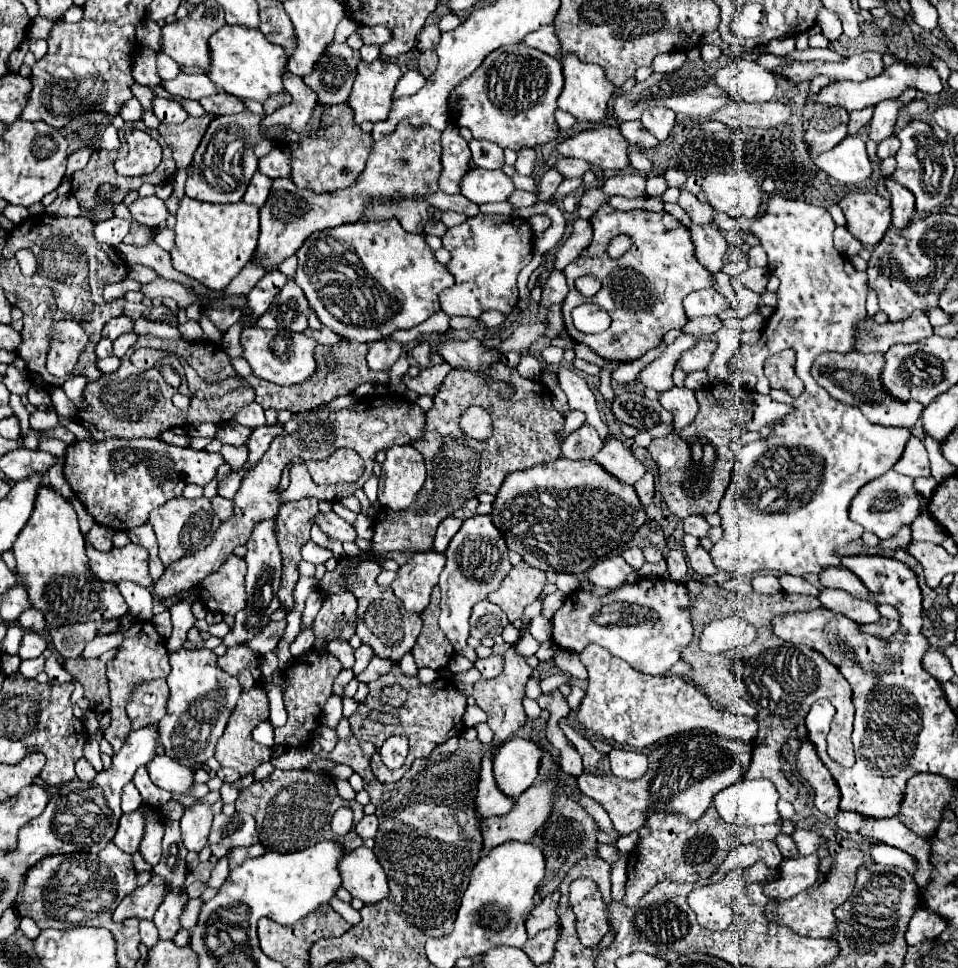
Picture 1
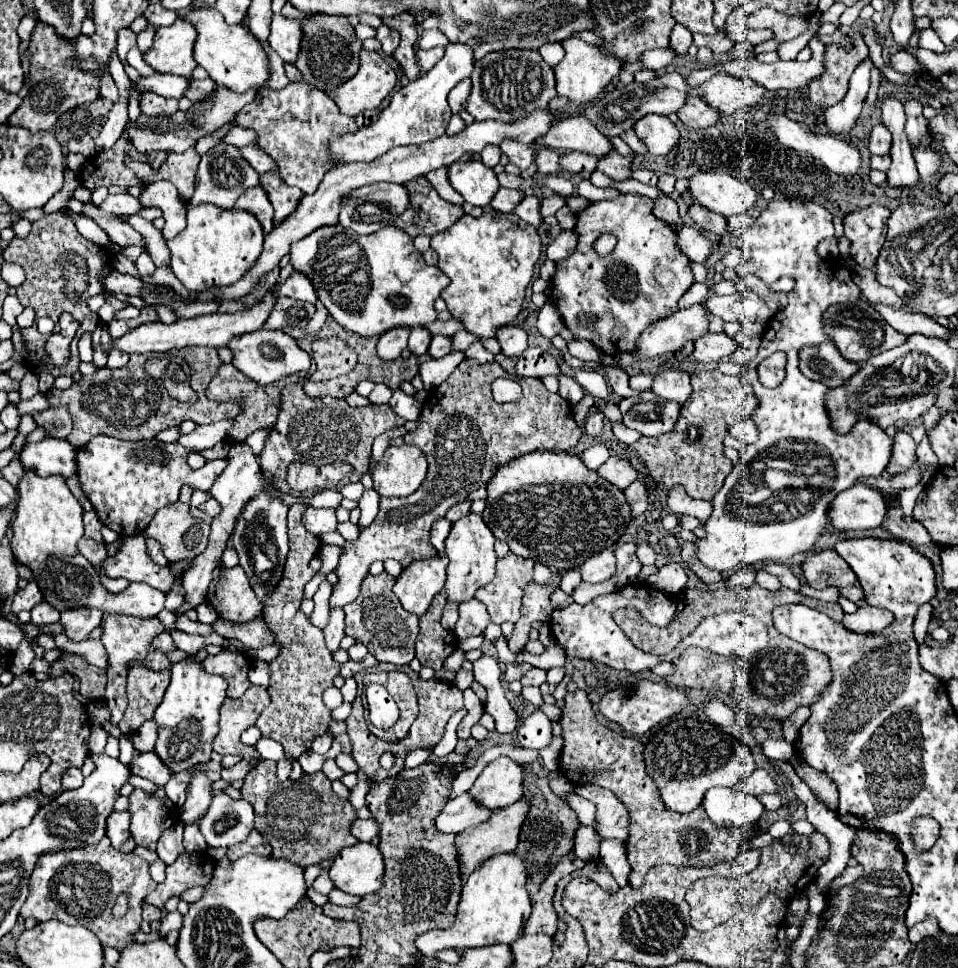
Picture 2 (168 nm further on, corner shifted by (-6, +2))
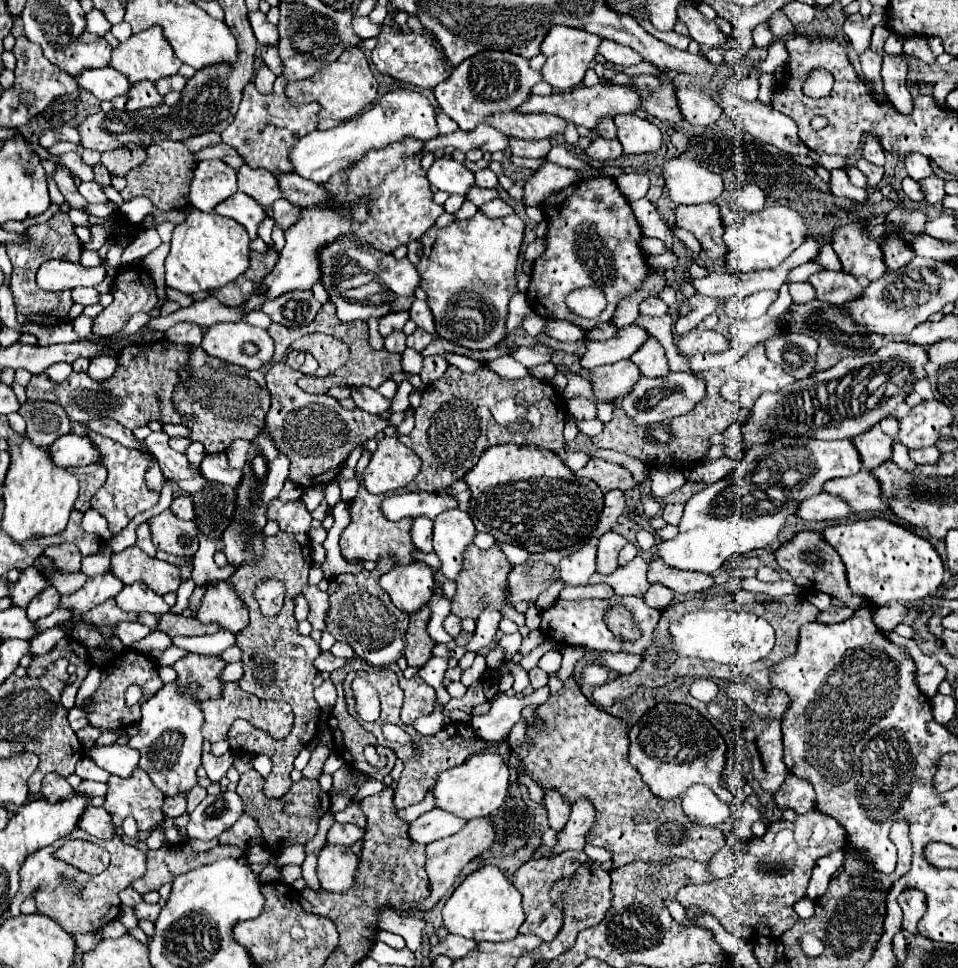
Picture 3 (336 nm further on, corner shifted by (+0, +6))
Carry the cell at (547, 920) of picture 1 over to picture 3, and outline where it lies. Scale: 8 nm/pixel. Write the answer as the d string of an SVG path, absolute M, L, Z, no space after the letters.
M568 850L568 852L560 852L558 856L548 856L548 858L532 858L530 862L522 864L516 872L516 878L514 878L514 886L516 890L522 894L522 900L524 900L524 914L526 914L526 920L524 924L520 926L520 934L536 934L540 936L544 942L550 942L556 938L558 930L560 930L560 924L562 924L562 912L552 906L550 902L550 886L554 884L556 878L566 878L570 874L576 872L576 868L586 862L586 854L584 852L576 852L576 850Z

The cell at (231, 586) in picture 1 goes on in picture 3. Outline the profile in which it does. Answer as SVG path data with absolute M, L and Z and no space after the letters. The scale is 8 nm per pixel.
M230 578L216 580L206 586L206 594L196 618L204 620L204 624L218 622L222 628L238 634L248 624L248 608L238 598Z

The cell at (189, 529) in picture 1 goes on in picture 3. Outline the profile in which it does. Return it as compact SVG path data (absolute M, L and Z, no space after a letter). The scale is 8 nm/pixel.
M170 508L150 518L148 524L152 532L152 542L158 550L176 556L192 556L198 550L196 524L178 518Z

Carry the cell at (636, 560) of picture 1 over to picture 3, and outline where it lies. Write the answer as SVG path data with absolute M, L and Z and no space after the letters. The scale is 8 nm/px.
M606 532L598 544L598 574L608 576L618 568L618 552L626 544L626 538L616 532Z

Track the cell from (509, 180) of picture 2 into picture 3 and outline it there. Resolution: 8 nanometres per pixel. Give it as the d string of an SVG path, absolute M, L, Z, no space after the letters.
M490 168L478 170L474 176L476 176L476 184L482 188L496 188L498 186L498 176Z

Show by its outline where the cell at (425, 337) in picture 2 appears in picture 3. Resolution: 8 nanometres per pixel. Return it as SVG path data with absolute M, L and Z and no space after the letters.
M394 332L388 338L384 338L384 348L388 352L404 352L406 350L406 334L404 332Z

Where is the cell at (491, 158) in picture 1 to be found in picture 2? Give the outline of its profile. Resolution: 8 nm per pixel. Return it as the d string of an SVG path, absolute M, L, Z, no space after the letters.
M486 146L484 150L482 150L482 164L486 164L488 168L494 168L496 164L498 164L498 160L500 160L500 148L498 146Z

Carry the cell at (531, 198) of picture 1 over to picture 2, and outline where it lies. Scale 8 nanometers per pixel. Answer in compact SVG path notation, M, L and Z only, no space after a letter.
M500 188L496 192L496 196L492 198L490 206L498 212L512 212L514 206L524 198L522 190L508 190L508 188Z

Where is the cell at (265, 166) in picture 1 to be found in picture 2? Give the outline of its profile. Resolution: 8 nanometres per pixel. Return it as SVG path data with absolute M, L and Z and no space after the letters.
M242 146L240 154L244 156L244 160L248 160L248 164L254 170L258 170L258 174L276 172L276 162L266 152L262 152L260 148L256 148L256 146Z

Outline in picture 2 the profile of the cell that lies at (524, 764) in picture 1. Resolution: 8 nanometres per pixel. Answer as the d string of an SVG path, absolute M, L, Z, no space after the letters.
M500 756L480 772L468 794L482 808L506 808L522 798L522 776L520 764L508 756Z

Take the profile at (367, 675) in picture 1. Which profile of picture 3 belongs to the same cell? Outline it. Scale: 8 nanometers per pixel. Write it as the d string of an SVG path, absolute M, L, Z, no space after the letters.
M322 652L322 654L318 656L318 660L316 660L314 666L316 666L320 672L334 672L334 670L342 668L346 662L348 662L348 660L336 658L336 656L332 656L330 652Z

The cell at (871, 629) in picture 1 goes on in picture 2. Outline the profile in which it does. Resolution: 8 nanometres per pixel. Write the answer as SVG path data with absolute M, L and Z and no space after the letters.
M860 606L854 614L844 614L842 626L858 634L874 634L894 622L892 612L876 606Z

